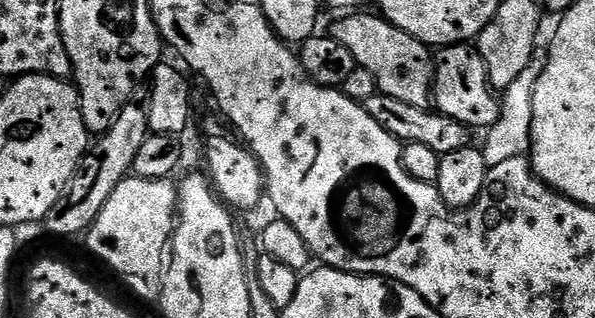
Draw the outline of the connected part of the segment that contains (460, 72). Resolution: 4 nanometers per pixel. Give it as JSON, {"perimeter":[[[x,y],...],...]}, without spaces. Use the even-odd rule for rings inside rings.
{"perimeter":[[[457,44],[439,51],[434,62],[434,106],[439,113],[470,128],[489,128],[499,118],[500,105],[501,99],[488,79],[488,66],[475,45]]]}

